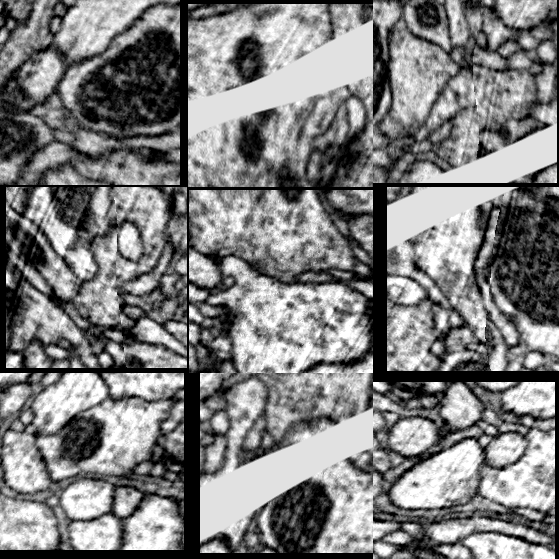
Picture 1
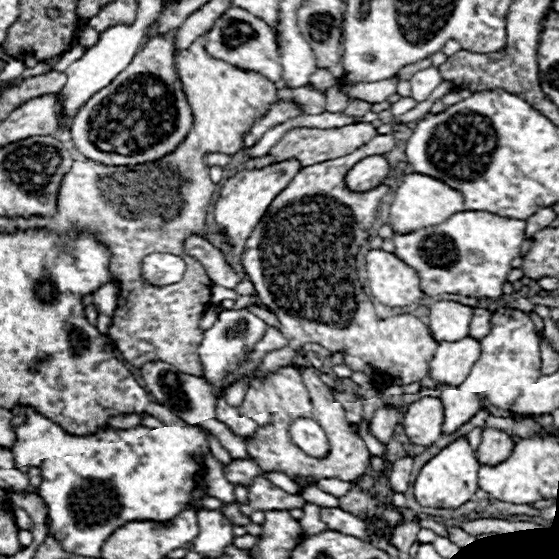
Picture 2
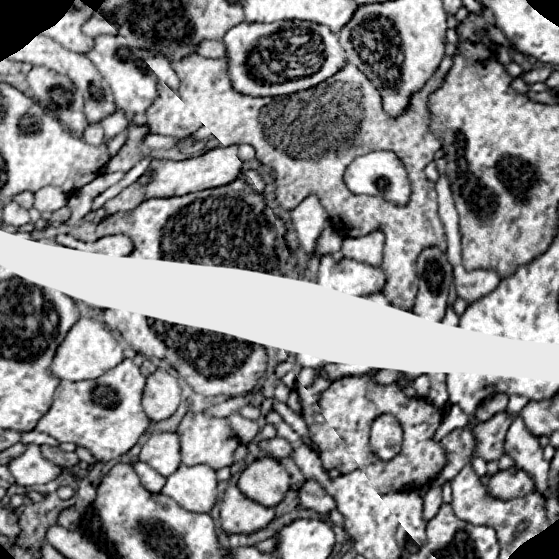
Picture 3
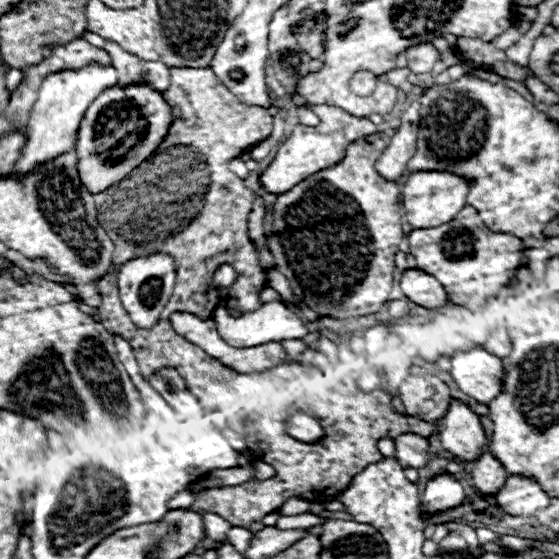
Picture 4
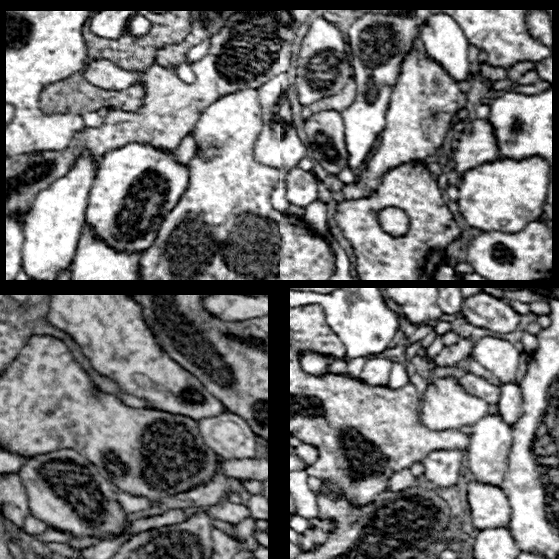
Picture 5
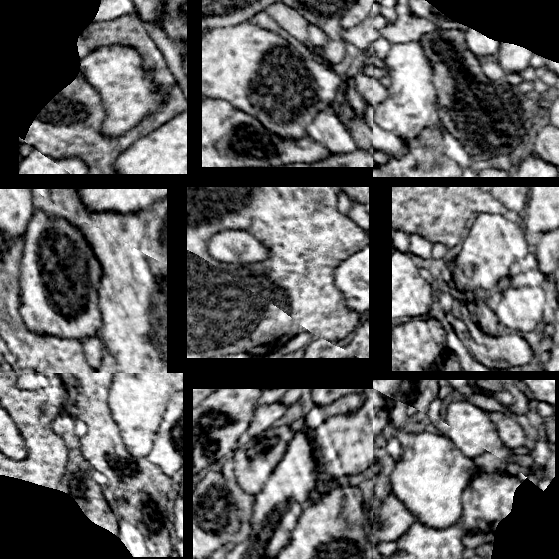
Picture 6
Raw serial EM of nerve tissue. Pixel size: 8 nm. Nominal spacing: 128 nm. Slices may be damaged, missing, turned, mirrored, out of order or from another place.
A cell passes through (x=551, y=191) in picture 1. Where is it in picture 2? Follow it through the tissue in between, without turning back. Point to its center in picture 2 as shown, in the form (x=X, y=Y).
(x=371, y=171)

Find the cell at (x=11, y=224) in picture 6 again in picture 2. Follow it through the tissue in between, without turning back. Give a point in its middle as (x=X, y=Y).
(x=116, y=47)

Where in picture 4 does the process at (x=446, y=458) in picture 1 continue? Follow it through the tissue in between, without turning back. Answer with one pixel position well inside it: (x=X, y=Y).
(x=445, y=492)

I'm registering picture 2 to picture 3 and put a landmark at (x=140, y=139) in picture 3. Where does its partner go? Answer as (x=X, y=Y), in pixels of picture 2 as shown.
(x=287, y=111)

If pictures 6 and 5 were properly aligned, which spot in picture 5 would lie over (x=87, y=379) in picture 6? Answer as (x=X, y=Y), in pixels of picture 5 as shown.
(x=173, y=129)

